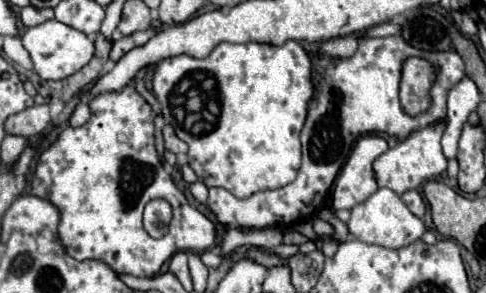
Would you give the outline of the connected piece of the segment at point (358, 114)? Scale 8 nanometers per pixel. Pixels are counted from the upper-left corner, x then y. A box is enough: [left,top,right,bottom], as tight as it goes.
[207,36,465,230]

